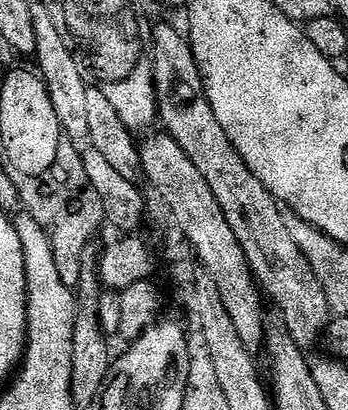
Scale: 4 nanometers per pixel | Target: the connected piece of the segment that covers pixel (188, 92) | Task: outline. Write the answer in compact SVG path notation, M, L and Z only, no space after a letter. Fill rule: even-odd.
M157 25L153 30L153 78L155 79L155 91L157 92L157 115L159 125L164 132L169 134L179 147L183 147L183 155L195 163L196 169L203 174L203 179L211 187L215 199L219 199L219 207L223 207L223 215L227 215L227 223L231 223L231 231L235 231L235 239L239 239L239 247L243 247L243 255L247 255L247 263L253 272L253 278L257 281L258 286L266 298L277 304L277 309L281 312L284 328L295 339L299 348L309 351L311 347L322 340L323 334L329 328L331 322L331 310L327 303L327 295L299 243L291 239L291 231L287 231L285 222L285 213L282 206L255 179L251 167L243 163L239 151L227 139L227 131L219 127L215 119L215 111L211 111L211 103L205 94L205 84L201 78L199 67L195 63L193 49L189 46L188 36L181 33L173 25Z

